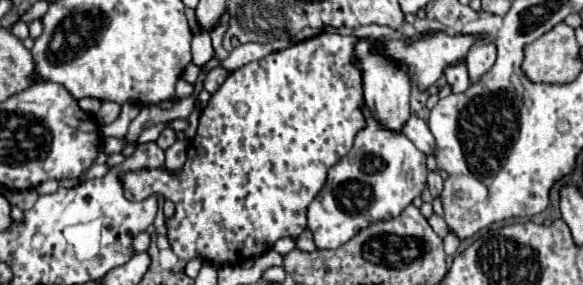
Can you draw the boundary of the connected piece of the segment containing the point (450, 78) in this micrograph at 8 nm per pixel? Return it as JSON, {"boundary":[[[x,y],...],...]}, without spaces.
{"boundary":[[[459,61],[459,65],[449,65],[445,69],[445,77],[447,77],[447,83],[453,87],[455,93],[461,93],[461,91],[465,91],[471,85],[471,81],[467,77],[465,61]]]}

